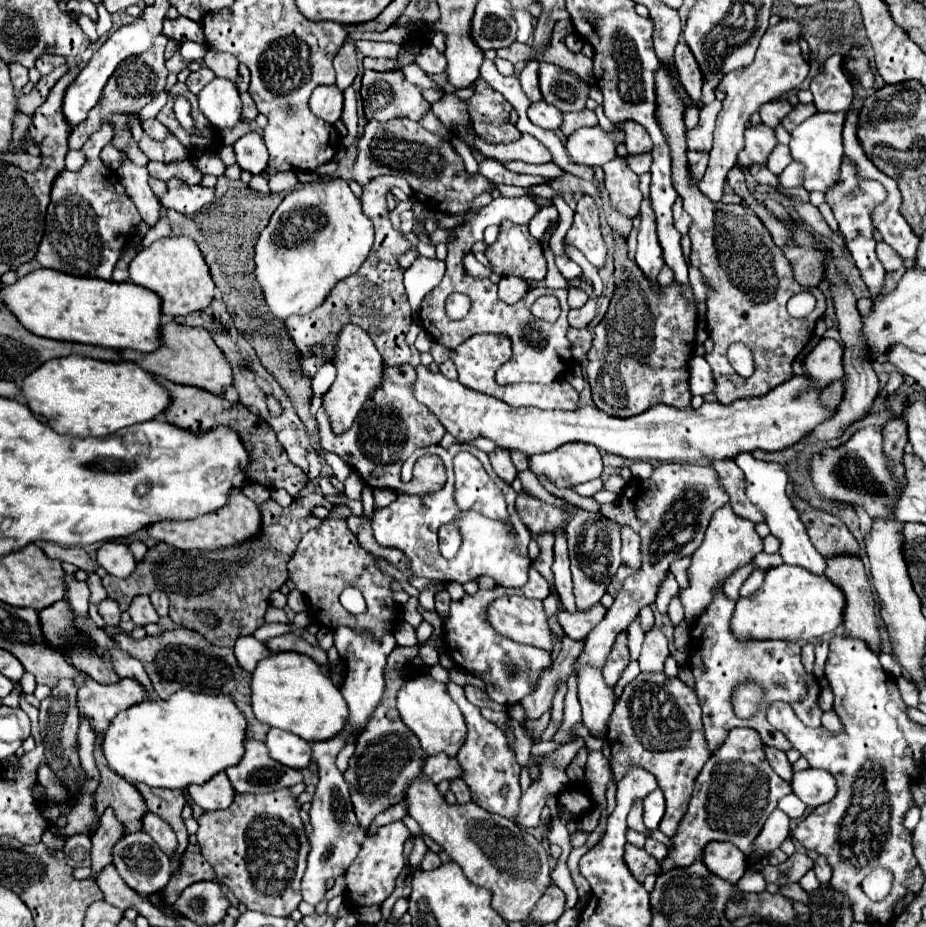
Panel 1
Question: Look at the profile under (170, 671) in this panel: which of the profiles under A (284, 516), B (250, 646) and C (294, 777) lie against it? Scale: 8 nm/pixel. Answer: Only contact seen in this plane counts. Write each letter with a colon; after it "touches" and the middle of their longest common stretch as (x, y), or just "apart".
A: touches (206, 639)
B: touches (239, 664)
C: touches (255, 739)

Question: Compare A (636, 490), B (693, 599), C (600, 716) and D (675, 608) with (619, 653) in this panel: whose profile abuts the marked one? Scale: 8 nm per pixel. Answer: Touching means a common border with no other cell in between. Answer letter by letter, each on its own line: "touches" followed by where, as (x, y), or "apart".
A: touches (611, 648)
B: apart
C: touches (605, 681)
D: apart

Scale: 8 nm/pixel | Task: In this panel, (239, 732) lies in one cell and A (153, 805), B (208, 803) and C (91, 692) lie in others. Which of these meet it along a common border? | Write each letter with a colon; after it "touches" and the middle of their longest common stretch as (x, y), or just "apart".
A: touches (155, 788)
B: touches (206, 781)
C: touches (120, 711)

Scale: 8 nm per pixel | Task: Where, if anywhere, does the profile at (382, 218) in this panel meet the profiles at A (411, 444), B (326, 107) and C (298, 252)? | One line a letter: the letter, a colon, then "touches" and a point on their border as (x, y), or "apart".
A: touches (396, 365)
B: apart
C: touches (352, 273)

